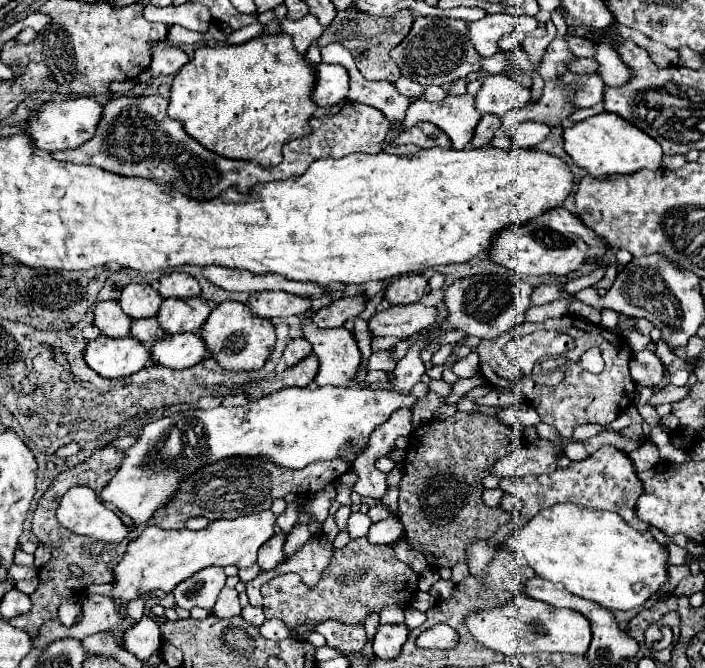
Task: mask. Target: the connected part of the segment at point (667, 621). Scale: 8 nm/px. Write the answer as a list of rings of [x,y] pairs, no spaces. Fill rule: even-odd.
[[[670,611],[670,613],[666,613],[660,621],[658,621],[662,627],[664,625],[668,625],[668,627],[672,627],[672,631],[674,631],[674,641],[678,639],[678,625],[680,625],[680,615],[676,613],[676,611]]]

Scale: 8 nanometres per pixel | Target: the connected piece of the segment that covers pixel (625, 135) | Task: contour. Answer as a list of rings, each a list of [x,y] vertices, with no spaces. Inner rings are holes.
[[[600,113],[594,117],[588,117],[580,123],[574,123],[572,127],[564,129],[564,149],[574,159],[574,163],[594,177],[602,175],[628,175],[636,173],[644,167],[658,169],[662,163],[662,149],[660,143],[648,137],[644,131],[636,129],[630,121],[624,121],[622,117],[616,117],[614,113]]]

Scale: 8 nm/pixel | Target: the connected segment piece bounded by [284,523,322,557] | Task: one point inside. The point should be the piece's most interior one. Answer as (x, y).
(298, 535)

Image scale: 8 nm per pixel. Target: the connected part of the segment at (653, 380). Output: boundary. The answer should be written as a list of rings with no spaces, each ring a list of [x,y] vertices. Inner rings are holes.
[[[638,351],[630,359],[630,375],[640,387],[656,387],[664,377],[664,365],[652,351]]]

